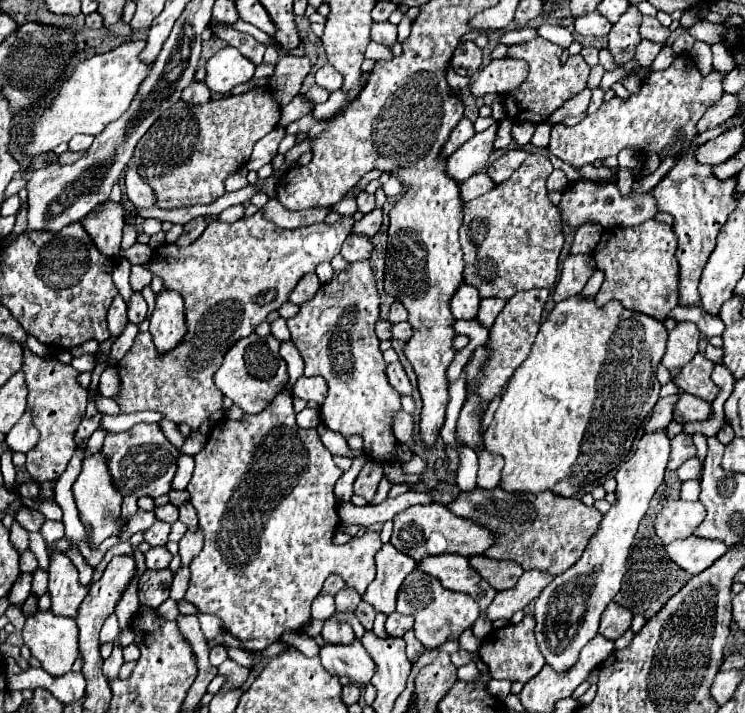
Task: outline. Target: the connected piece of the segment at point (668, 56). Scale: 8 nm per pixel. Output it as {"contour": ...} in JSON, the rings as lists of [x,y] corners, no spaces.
{"contour":[[[670,46],[662,47],[661,51],[653,61],[651,65],[651,73],[666,69],[677,58],[677,55],[673,51],[673,49],[666,47],[670,47]]]}

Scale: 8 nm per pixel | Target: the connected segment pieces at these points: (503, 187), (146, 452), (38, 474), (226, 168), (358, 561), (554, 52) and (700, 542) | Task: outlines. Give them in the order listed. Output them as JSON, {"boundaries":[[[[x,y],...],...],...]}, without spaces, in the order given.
{"boundaries":[[[[533,153],[505,183],[499,183],[487,195],[465,203],[465,217],[461,225],[461,247],[465,253],[463,281],[477,287],[481,297],[499,297],[507,301],[525,289],[553,287],[557,279],[559,251],[563,249],[563,225],[557,207],[547,199],[545,183],[551,171],[551,161],[541,153]]],[[[139,423],[123,433],[107,433],[101,453],[107,457],[107,467],[109,467],[115,489],[119,489],[119,493],[125,497],[121,505],[123,523],[127,523],[137,513],[139,509],[137,497],[149,495],[155,499],[159,495],[169,493],[171,481],[175,475],[175,467],[177,467],[179,449],[167,441],[167,437],[161,433],[157,423],[153,425]]],[[[29,349],[23,361],[23,373],[29,387],[27,405],[33,409],[33,421],[37,431],[41,433],[39,445],[35,445],[33,451],[27,453],[27,471],[37,481],[57,479],[75,453],[73,435],[85,417],[87,389],[77,383],[77,371],[73,371],[71,365],[63,365],[57,357],[39,357]]],[[[255,87],[241,95],[229,95],[217,101],[208,101],[203,105],[191,105],[179,101],[171,111],[165,111],[143,139],[135,147],[133,163],[147,185],[153,187],[157,195],[157,207],[161,209],[181,209],[193,205],[209,205],[225,193],[225,179],[247,165],[253,145],[275,129],[279,123],[281,107],[275,101],[269,87]]],[[[283,389],[279,393],[279,399],[275,399],[275,403],[271,403],[271,407],[267,407],[267,411],[261,411],[259,415],[245,415],[243,421],[231,421],[231,419],[221,419],[215,423],[215,427],[209,433],[209,439],[205,443],[205,447],[195,455],[195,471],[193,477],[187,485],[189,491],[189,503],[195,507],[197,515],[199,515],[199,529],[205,535],[205,543],[201,553],[191,561],[191,583],[189,589],[185,593],[185,599],[191,601],[193,605],[199,607],[201,613],[211,613],[217,615],[219,619],[223,619],[225,623],[225,631],[231,633],[235,639],[241,641],[241,647],[251,649],[251,651],[263,651],[265,647],[269,647],[271,643],[279,641],[283,633],[289,631],[301,631],[309,619],[311,619],[311,603],[313,599],[321,593],[323,581],[331,575],[337,573],[343,577],[343,581],[347,583],[347,587],[355,589],[359,595],[363,595],[369,587],[369,583],[375,577],[375,553],[381,549],[381,539],[377,533],[369,533],[369,537],[355,537],[345,545],[335,545],[333,543],[333,533],[339,527],[339,515],[337,515],[337,499],[335,499],[335,483],[343,473],[339,471],[339,467],[335,467],[333,457],[329,453],[329,449],[321,443],[317,429],[301,429],[295,423],[295,411],[293,411],[293,397],[287,389]]],[[[535,37],[529,43],[521,43],[521,45],[513,45],[509,49],[509,57],[515,59],[525,59],[529,65],[529,75],[523,83],[523,87],[511,91],[505,95],[505,105],[507,99],[513,107],[511,117],[517,121],[531,121],[531,123],[543,123],[555,109],[559,109],[567,99],[575,97],[579,91],[583,91],[587,87],[587,77],[589,77],[589,65],[583,61],[581,55],[569,57],[565,65],[559,63],[559,55],[563,53],[563,49],[551,41],[545,41],[541,37]]],[[[691,535],[687,539],[669,543],[665,551],[681,569],[685,569],[691,575],[697,575],[707,567],[711,567],[719,557],[723,557],[727,551],[727,545],[717,539],[703,539],[703,537]]]]}

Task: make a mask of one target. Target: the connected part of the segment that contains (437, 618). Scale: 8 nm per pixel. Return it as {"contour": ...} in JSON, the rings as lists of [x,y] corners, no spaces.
{"contour":[[[413,569],[405,577],[405,581],[397,593],[397,611],[403,615],[415,617],[413,631],[415,631],[415,637],[425,647],[443,645],[445,641],[457,639],[479,617],[479,605],[471,597],[445,589],[437,577],[425,575],[423,571],[417,571],[417,569]]]}

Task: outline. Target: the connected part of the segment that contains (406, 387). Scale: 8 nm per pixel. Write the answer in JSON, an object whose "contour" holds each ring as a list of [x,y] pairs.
{"contour":[[[399,361],[391,363],[387,367],[387,379],[389,379],[389,383],[391,383],[391,387],[395,391],[399,391],[401,395],[411,395],[413,389],[411,389],[409,377],[407,377],[407,373],[405,373],[405,369],[403,369],[403,365]]]}

